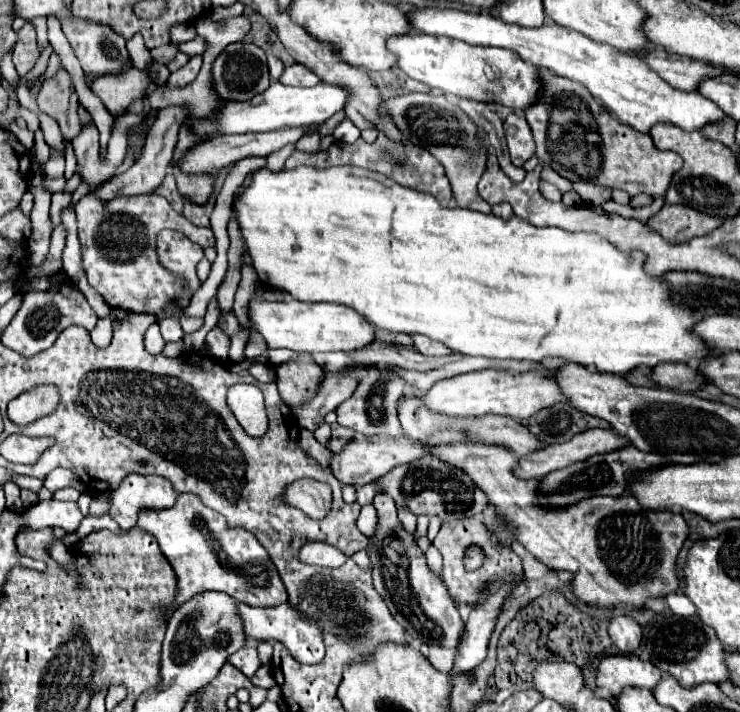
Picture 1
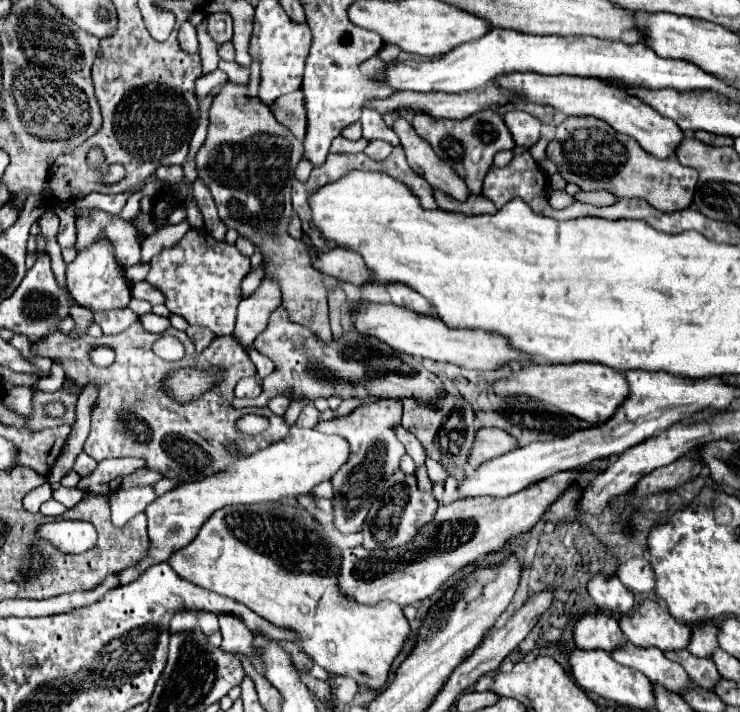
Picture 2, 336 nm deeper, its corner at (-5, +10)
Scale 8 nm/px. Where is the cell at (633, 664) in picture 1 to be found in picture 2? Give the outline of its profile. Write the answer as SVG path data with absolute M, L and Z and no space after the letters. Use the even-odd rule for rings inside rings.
M586 614L574 626L574 642L580 650L606 650L612 652L628 638L620 632L620 624L610 614Z

